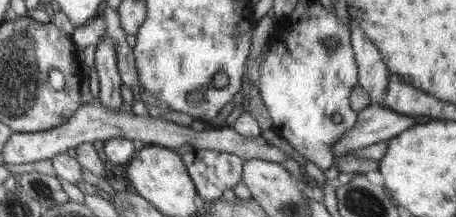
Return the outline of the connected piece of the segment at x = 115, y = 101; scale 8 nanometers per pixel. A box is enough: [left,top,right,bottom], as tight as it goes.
[95,35,121,111]

